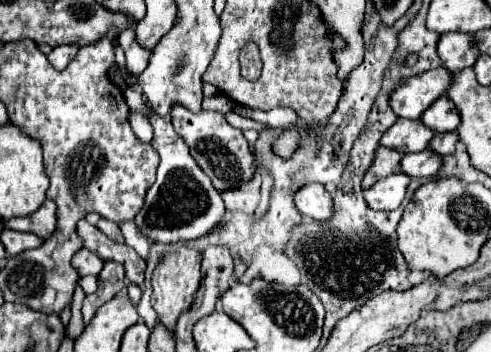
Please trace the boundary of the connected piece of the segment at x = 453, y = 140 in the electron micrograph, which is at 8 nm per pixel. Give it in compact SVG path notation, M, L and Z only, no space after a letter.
M443 132L443 134L435 134L429 148L441 156L447 156L447 154L453 154L455 148L457 148L457 142L459 142L459 134L457 132Z

